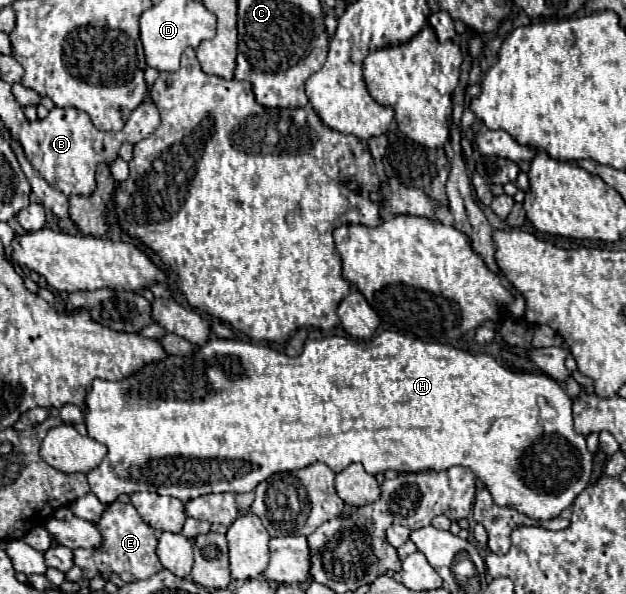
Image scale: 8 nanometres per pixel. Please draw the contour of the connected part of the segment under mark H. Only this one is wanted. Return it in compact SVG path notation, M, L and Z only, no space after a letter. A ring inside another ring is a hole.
M385 330L368 341L354 341L348 337L326 337L318 341L306 341L304 351L296 357L288 357L284 353L274 351L268 345L256 345L246 341L218 339L212 337L200 351L192 357L166 357L164 361L150 363L140 369L134 377L122 381L106 381L94 379L92 391L86 397L86 427L88 435L98 443L108 447L108 455L104 461L88 473L88 483L92 493L104 503L110 505L118 499L118 495L138 493L138 491L154 491L162 495L178 497L180 501L188 501L208 493L248 493L254 491L256 485L280 471L296 471L308 467L316 461L326 463L334 473L344 471L350 463L362 463L364 469L372 475L394 469L398 473L418 473L418 471L444 471L452 465L468 467L492 493L492 499L500 507L514 507L518 513L524 513L532 519L554 519L566 507L572 505L574 497L590 483L592 475L592 453L586 447L584 435L574 431L572 421L572 399L564 391L564 387L544 373L516 373L502 367L496 359L486 353L472 355L470 351L442 345L442 343L426 343L416 337L406 337L398 331ZM194 483L194 491L186 491Z

